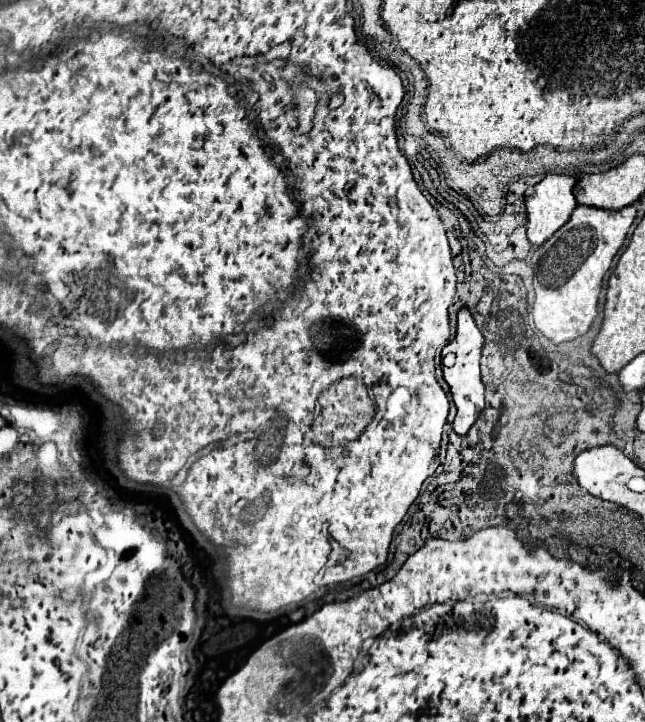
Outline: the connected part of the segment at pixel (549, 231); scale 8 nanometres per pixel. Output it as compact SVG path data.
M548 174L546 178L542 178L536 186L526 190L526 212L528 212L528 240L534 246L540 246L544 240L548 240L558 228L562 228L564 222L568 222L570 214L574 212L574 208L578 206L576 198L574 198L574 186L578 184L578 178L574 176L566 176L566 174Z

